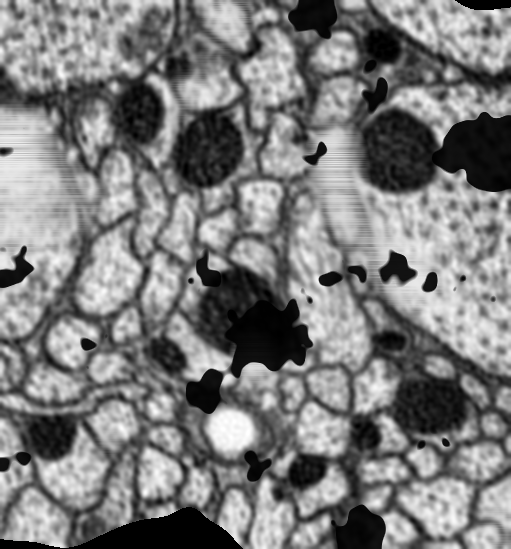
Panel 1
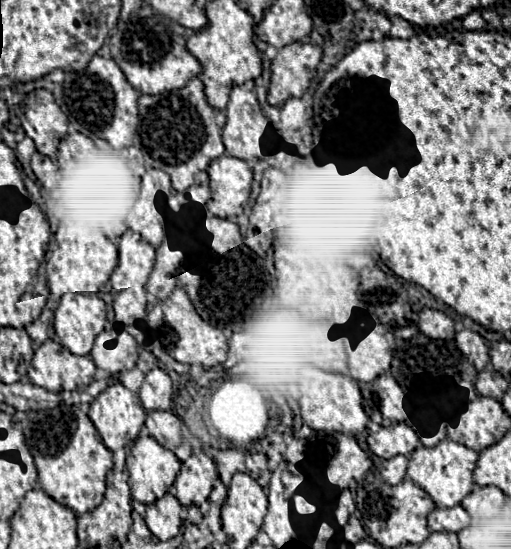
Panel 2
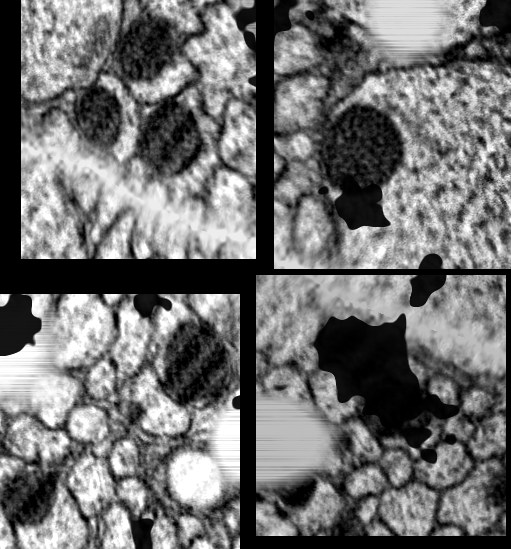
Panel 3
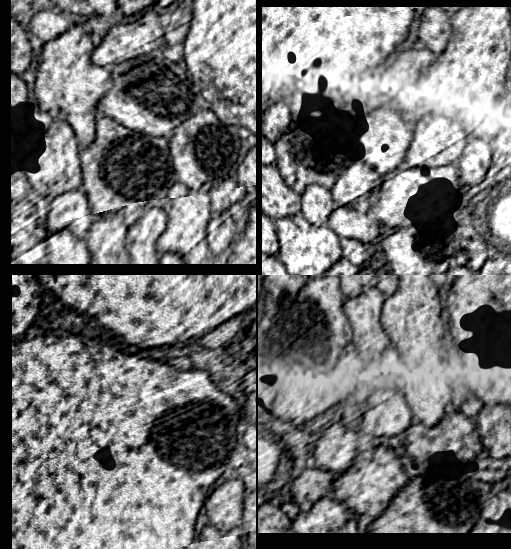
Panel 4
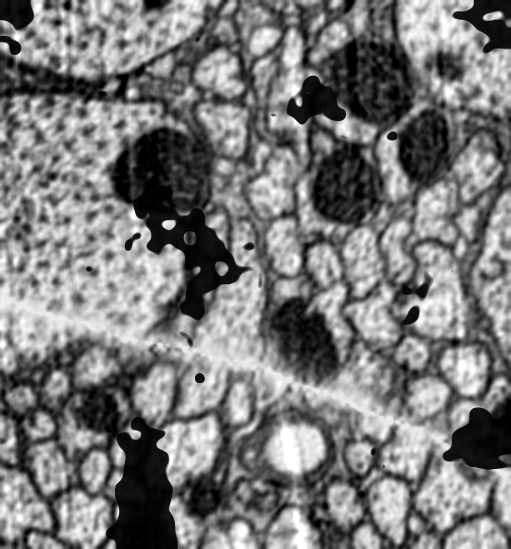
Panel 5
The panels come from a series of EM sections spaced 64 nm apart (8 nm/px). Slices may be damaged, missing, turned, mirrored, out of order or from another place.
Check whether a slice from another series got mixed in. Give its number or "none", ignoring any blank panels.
none

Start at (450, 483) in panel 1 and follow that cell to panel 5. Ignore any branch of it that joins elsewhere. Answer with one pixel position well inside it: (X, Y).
(81, 521)

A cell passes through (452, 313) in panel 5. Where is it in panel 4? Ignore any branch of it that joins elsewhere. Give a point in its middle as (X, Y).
(411, 321)

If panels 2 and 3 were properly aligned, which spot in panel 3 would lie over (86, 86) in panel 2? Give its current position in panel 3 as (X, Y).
(94, 102)

